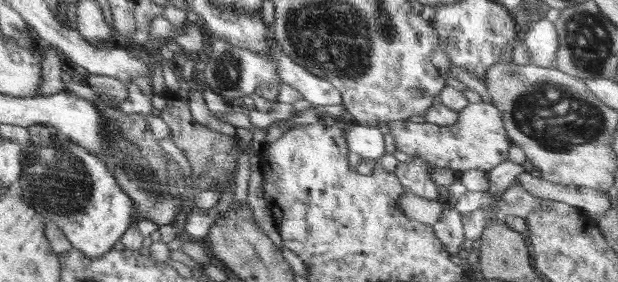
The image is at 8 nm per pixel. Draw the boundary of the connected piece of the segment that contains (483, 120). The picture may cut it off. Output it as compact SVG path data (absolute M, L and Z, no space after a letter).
M481 101L469 103L458 112L458 119L450 125L415 123L409 121L393 121L388 123L390 133L395 140L397 152L409 157L419 157L431 167L449 168L452 170L490 171L508 160L509 141L504 129L500 110L491 103Z

